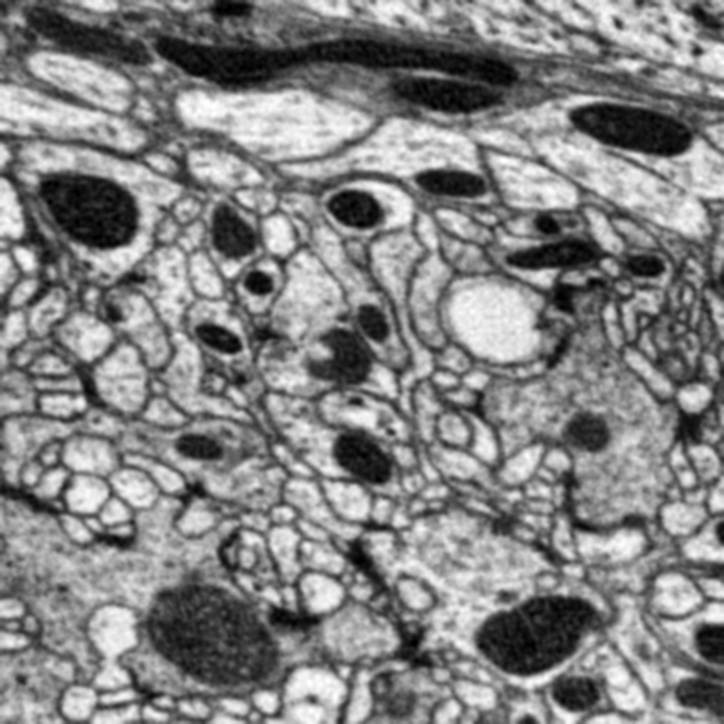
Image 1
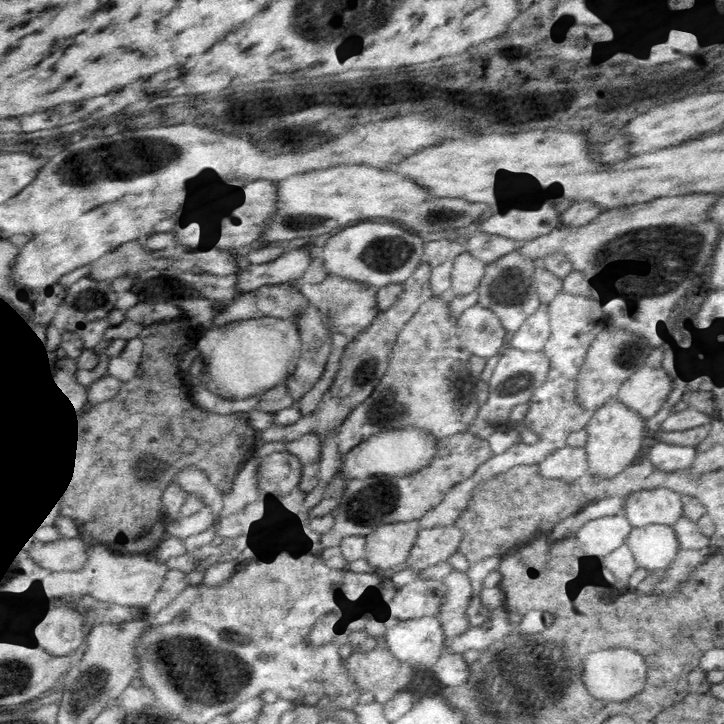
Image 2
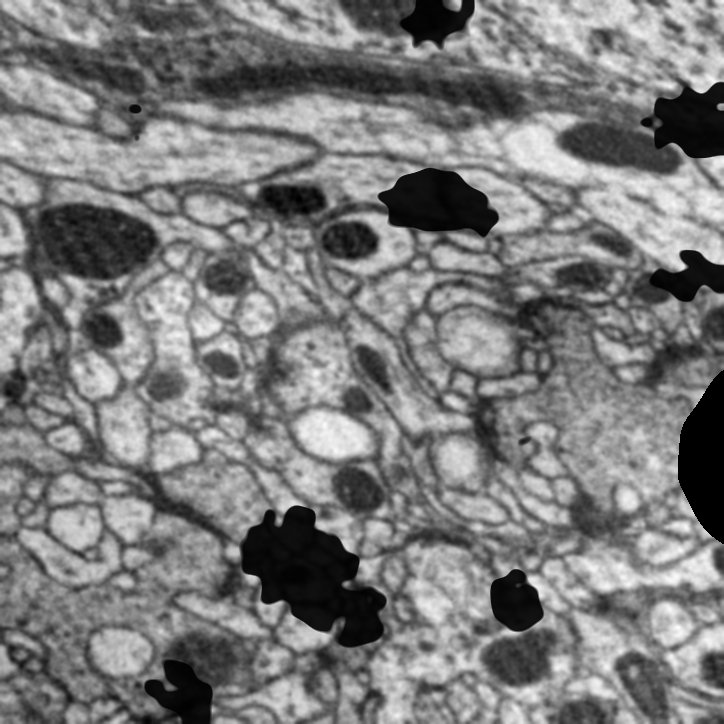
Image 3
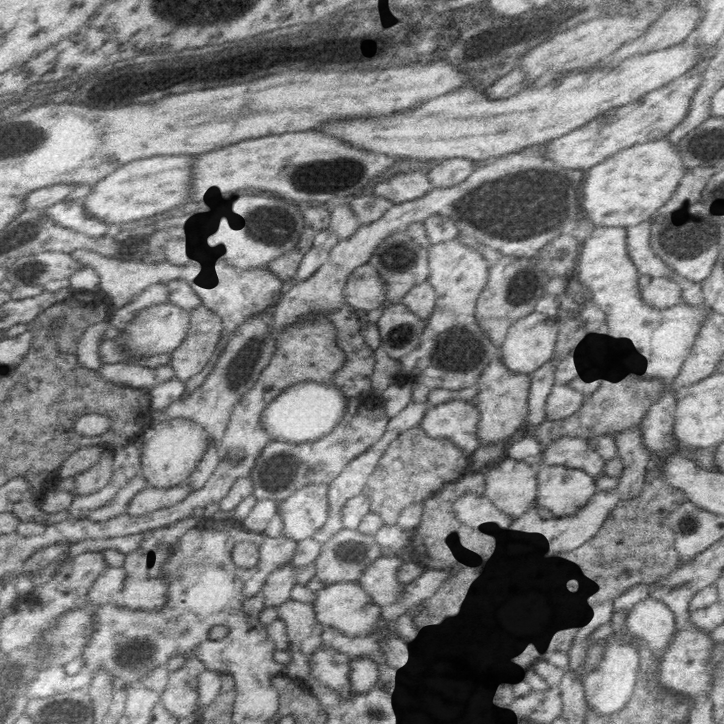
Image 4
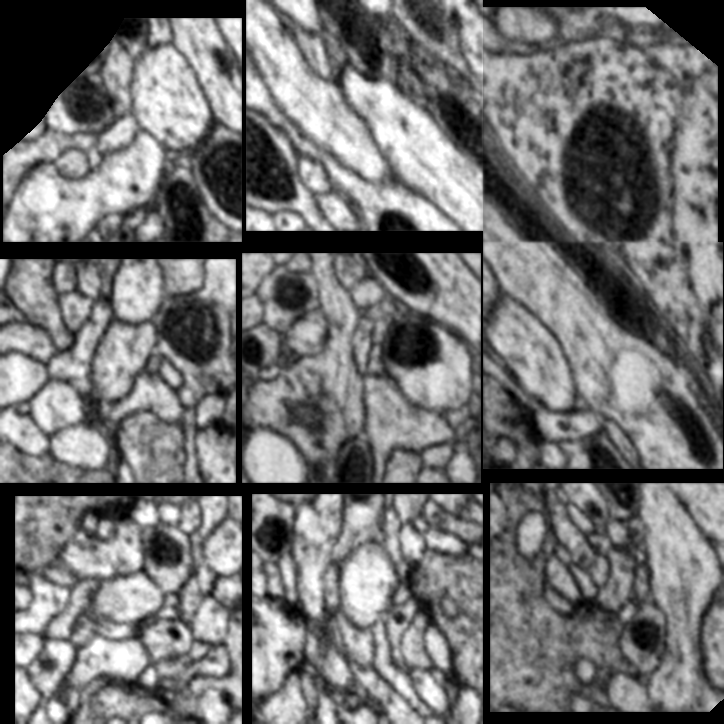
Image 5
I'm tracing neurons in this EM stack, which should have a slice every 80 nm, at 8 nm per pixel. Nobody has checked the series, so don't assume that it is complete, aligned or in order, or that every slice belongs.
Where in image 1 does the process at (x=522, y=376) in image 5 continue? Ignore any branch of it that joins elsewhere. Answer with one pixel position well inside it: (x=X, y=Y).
(x=527, y=186)

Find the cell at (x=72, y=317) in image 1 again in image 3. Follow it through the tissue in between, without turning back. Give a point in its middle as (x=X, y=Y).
(x=94, y=377)

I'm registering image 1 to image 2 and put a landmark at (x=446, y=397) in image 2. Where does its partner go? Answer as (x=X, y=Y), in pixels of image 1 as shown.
(x=292, y=354)

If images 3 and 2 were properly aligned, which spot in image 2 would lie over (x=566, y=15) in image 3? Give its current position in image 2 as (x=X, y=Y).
(x=175, y=28)

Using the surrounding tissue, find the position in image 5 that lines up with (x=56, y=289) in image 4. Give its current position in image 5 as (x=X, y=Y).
(x=557, y=500)

